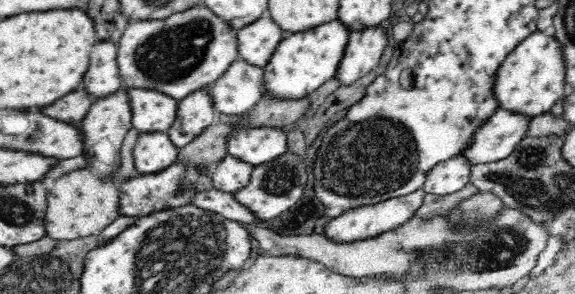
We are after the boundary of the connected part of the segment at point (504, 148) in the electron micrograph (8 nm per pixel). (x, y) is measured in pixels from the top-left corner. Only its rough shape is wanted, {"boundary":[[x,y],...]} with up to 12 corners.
{"boundary":[[500,108],[461,154],[473,165],[507,159],[533,117]]}

